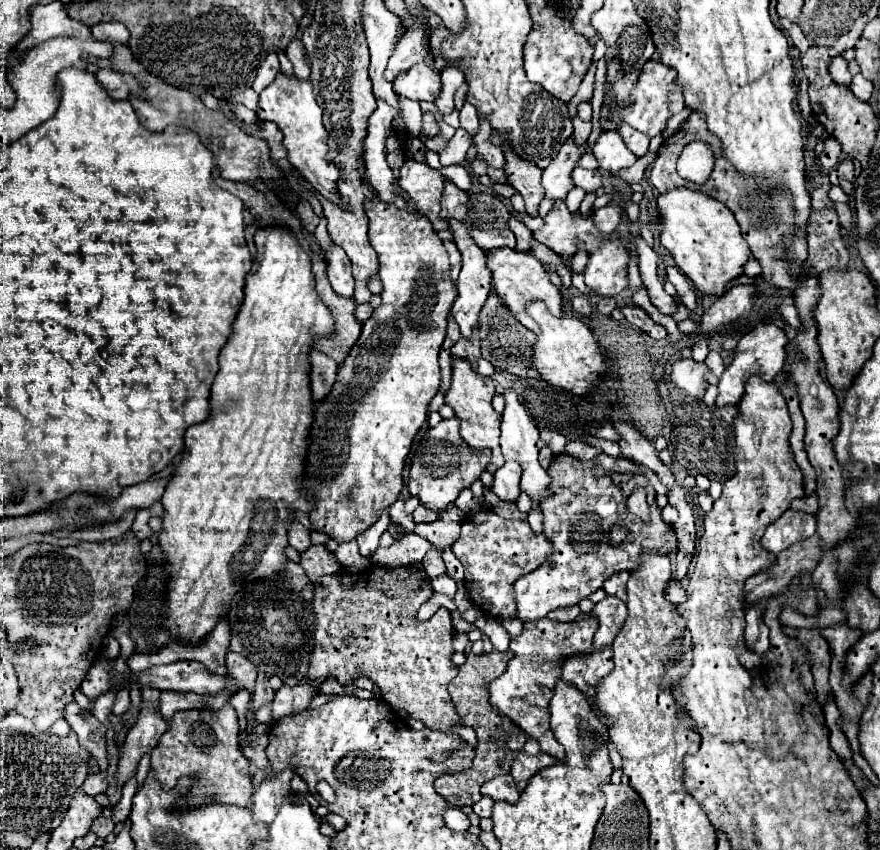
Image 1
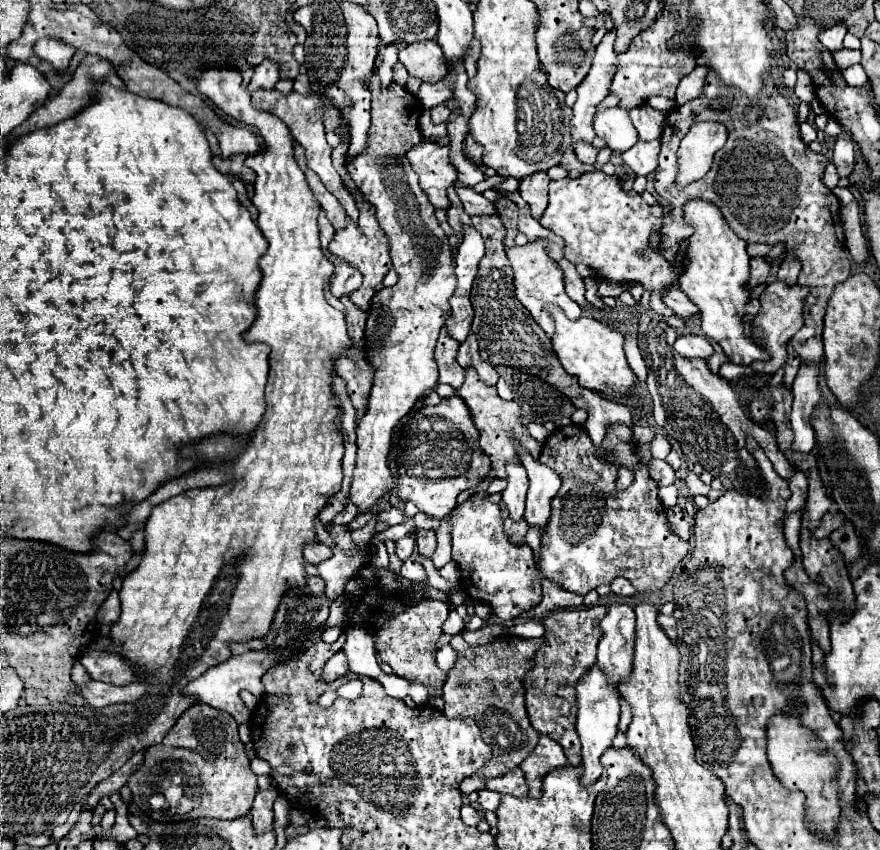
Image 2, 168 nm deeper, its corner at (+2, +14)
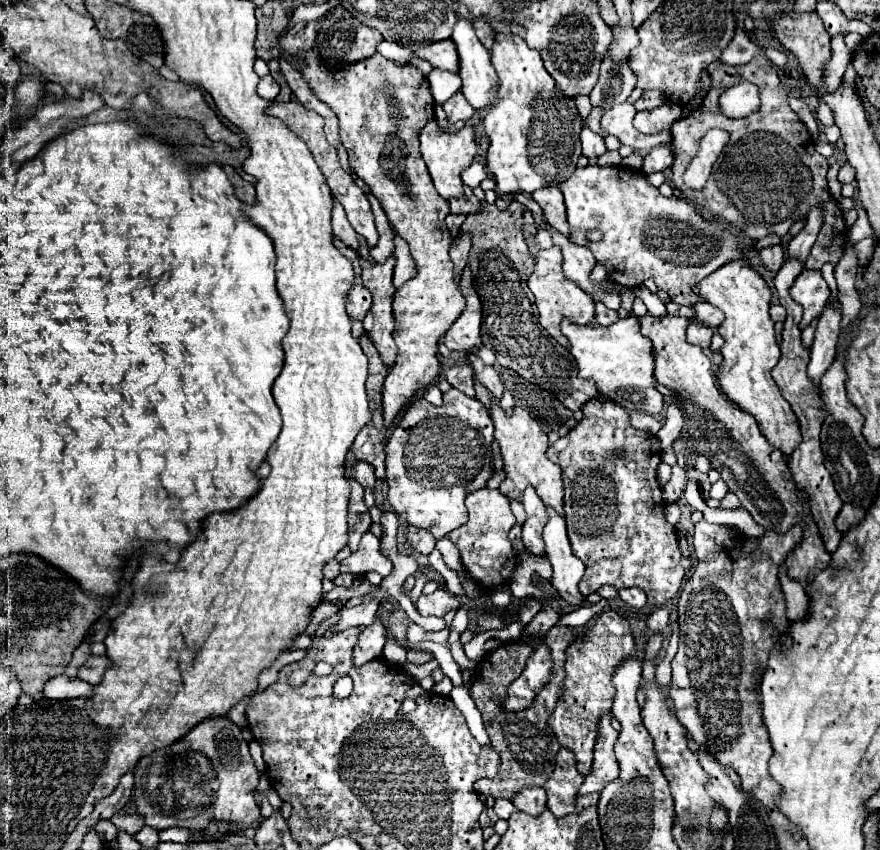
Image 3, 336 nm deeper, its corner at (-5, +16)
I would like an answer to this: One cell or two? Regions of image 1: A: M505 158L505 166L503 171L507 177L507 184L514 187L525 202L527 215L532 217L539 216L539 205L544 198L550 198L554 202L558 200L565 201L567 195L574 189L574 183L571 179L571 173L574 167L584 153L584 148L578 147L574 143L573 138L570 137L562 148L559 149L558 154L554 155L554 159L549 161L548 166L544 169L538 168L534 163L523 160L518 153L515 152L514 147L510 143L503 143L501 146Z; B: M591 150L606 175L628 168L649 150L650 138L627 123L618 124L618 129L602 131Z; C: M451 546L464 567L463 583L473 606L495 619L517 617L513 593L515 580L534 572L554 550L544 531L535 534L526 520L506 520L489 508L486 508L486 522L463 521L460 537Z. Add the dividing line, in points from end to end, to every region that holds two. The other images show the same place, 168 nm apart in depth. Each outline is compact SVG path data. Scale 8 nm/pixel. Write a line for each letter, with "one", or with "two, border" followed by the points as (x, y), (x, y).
A: two, border (542, 169), (540, 183), (545, 197)
B: two, border (617, 130), (625, 145), (637, 156)
C: one

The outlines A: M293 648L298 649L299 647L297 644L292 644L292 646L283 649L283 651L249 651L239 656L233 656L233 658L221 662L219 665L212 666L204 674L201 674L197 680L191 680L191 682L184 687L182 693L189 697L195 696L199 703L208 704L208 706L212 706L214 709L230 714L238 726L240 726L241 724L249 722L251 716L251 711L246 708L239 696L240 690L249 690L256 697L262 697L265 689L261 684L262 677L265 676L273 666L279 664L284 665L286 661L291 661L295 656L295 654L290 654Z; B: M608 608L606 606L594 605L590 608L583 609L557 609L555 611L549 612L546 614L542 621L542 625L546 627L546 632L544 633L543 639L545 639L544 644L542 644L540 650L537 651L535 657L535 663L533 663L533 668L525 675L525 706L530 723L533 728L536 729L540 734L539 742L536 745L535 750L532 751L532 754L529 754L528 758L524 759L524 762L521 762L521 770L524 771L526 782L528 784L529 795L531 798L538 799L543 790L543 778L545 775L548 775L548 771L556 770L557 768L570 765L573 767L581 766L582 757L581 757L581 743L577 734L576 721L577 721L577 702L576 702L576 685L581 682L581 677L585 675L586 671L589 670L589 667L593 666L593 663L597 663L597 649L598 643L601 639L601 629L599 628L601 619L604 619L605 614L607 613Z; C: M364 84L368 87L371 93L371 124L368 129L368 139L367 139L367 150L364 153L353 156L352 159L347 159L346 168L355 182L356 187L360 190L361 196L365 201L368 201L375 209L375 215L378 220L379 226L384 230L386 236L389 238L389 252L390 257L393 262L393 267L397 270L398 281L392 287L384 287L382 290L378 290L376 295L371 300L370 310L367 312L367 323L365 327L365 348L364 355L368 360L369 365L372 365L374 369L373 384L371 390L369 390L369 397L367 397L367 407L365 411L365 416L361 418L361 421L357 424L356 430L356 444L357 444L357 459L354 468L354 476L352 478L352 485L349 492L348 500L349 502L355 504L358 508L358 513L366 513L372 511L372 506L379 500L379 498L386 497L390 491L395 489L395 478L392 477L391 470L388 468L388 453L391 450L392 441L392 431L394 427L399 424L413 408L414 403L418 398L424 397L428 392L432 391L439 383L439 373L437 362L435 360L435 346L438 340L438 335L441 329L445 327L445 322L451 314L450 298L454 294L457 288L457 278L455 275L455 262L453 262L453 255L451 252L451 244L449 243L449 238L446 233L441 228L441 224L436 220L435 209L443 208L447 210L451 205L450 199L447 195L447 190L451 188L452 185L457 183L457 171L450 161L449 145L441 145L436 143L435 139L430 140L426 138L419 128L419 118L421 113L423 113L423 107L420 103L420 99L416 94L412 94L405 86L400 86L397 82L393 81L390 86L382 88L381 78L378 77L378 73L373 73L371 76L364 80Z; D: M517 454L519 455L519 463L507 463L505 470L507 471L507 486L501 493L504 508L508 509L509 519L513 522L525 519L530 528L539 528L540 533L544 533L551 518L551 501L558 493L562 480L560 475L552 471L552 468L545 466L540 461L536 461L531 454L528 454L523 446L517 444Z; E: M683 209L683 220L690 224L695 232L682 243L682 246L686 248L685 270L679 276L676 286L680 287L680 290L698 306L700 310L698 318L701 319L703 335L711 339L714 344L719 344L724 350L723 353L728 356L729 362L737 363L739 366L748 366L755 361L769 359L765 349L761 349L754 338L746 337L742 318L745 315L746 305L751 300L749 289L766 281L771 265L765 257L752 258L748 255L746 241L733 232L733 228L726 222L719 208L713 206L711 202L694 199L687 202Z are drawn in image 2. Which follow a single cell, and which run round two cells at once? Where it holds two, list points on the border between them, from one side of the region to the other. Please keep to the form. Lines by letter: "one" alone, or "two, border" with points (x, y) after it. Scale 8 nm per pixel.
A: one
B: two, border (540, 735), (547, 734), (561, 747), (567, 764)
C: two, border (424, 136), (405, 155), (418, 178), (420, 188), (434, 209)
D: two, border (520, 462), (525, 470), (528, 481), (524, 501), (524, 518)
E: two, border (752, 258), (750, 275), (746, 285), (748, 289)

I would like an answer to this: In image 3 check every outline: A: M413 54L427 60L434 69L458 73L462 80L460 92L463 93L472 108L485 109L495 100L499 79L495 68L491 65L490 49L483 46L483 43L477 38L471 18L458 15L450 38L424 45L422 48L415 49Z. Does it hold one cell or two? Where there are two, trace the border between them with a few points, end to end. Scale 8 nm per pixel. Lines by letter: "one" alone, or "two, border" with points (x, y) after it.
A: two, border (450, 37), (458, 58), (458, 72)

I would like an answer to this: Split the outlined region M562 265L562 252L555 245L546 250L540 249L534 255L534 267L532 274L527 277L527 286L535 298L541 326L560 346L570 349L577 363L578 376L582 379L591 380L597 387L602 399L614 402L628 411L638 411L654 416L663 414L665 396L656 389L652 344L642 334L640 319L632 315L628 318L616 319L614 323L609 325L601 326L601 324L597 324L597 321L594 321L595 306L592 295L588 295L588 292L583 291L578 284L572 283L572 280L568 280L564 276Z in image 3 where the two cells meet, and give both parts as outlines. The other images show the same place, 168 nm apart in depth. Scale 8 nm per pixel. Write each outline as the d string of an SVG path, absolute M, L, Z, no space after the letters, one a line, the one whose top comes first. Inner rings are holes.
M551 246L551 248L547 248L546 250L540 249L534 255L534 267L532 274L527 277L527 286L535 298L535 305L538 308L539 323L541 323L541 326L560 346L569 348L567 337L560 330L562 319L568 318L568 320L571 320L575 324L590 324L594 322L595 306L592 295L588 295L588 292L583 291L578 284L572 283L572 280L568 280L564 276L562 265L562 252L557 246Z
M632 315L601 326L597 321L582 325L564 318L560 330L567 337L568 347L577 363L578 376L591 380L602 399L628 411L654 416L663 414L665 396L656 389L652 344L642 334L640 319Z

